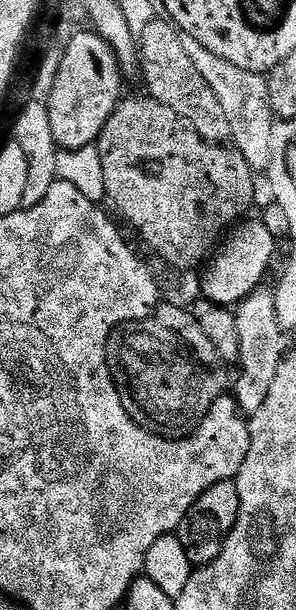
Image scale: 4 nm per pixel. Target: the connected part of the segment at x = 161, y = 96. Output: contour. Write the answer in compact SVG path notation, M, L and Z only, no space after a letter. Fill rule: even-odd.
M156 18L145 28L138 39L138 47L141 75L147 83L146 95L161 102L161 106L169 106L169 110L201 134L203 140L208 140L210 144L226 145L232 139L229 117L221 106L221 98L217 98L209 82L205 82L197 66L193 66L187 45L184 33L170 19Z

